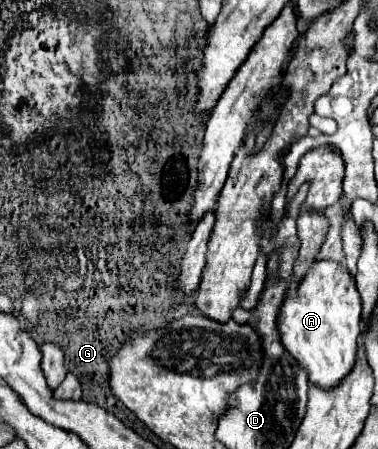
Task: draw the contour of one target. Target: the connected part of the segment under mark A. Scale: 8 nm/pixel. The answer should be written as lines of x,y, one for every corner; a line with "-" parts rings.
318,260
306,272
306,278
298,282
294,294
288,294
278,312
278,332
284,342
284,348
300,362
308,372
308,380
320,388
332,388
340,384
340,380
352,370
356,362
356,346
360,336
360,294
354,282
354,276
340,262

